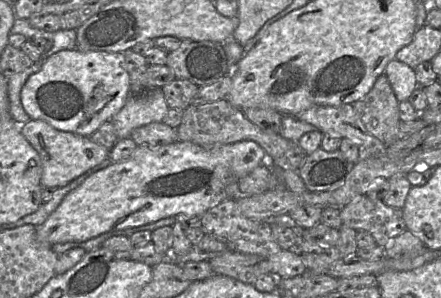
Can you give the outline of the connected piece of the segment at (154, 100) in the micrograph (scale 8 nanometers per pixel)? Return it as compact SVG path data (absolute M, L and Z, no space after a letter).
M161 89L130 95L123 108L111 119L118 139L130 138L134 129L152 122L162 122L169 106Z

